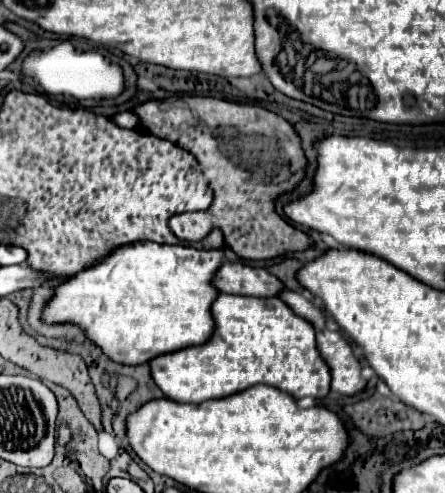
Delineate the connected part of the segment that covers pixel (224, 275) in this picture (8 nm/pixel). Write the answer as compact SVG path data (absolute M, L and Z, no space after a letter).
M225 262L213 276L211 284L219 292L271 298L283 290L283 284L265 268L247 266L241 262Z

